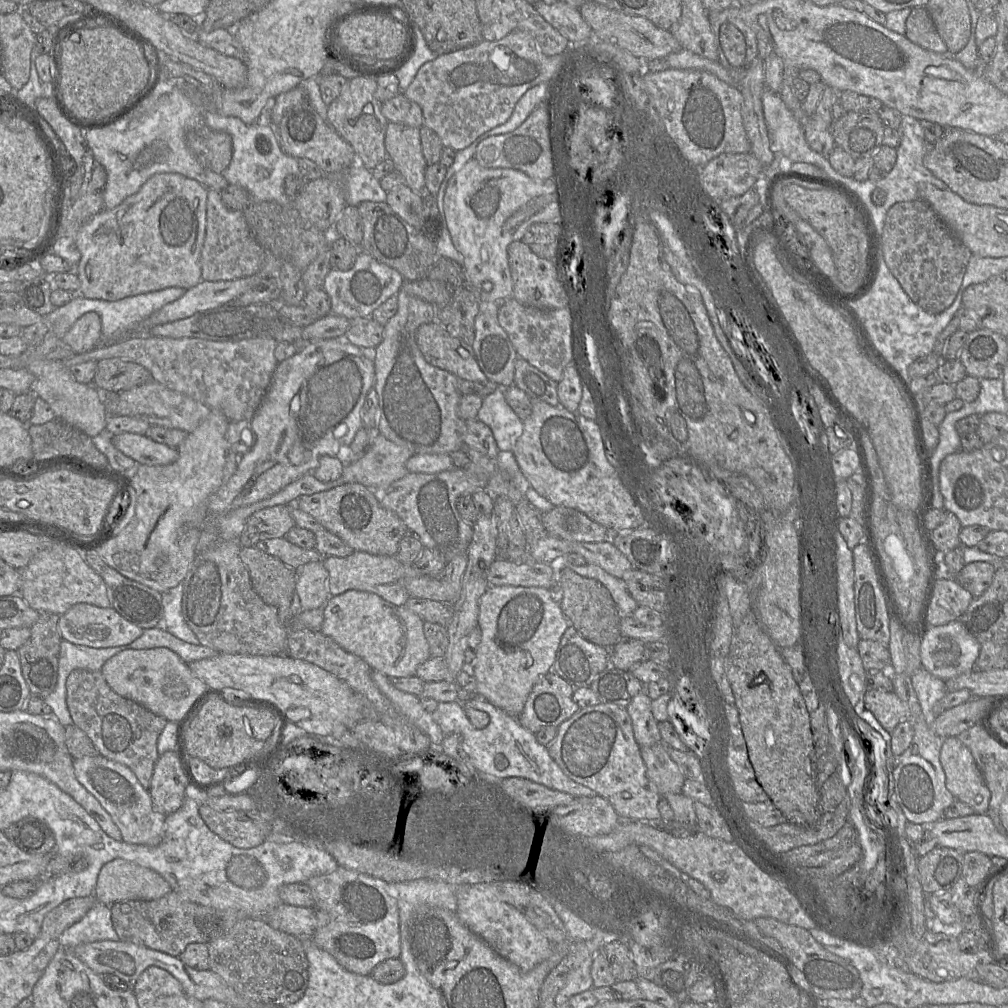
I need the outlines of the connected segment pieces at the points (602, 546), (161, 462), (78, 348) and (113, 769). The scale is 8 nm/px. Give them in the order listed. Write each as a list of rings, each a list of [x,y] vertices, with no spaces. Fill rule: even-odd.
[[[610,539],[597,543],[573,542],[573,552],[581,555],[587,563],[597,565],[619,579],[634,569]]]
[[[122,433],[112,436],[113,445],[141,465],[165,466],[178,458],[177,448],[157,443],[145,435]]]
[[[96,312],[83,314],[62,338],[75,354],[83,354],[101,343],[101,320]]]
[[[102,755],[74,759],[73,767],[78,782],[99,801],[119,828],[122,841],[147,846],[161,842],[166,815],[155,811],[148,790],[128,767]]]

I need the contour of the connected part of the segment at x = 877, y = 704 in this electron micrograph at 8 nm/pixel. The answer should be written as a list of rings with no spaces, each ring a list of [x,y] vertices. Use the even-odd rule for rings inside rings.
[[[867,689],[864,706],[889,733],[907,718],[907,708],[894,691]]]

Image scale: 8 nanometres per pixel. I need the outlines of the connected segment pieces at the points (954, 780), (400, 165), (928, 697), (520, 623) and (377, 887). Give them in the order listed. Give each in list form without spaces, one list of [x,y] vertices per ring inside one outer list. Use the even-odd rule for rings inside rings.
[[[957,736],[943,739],[940,763],[945,773],[946,787],[955,800],[968,804],[975,813],[986,814],[990,791],[970,750]]]
[[[389,122],[384,144],[388,157],[393,161],[395,170],[404,177],[405,184],[423,196],[428,164],[423,156],[419,128]]]
[[[921,667],[913,673],[911,682],[922,707],[926,722],[930,726],[937,717],[934,713],[935,704],[948,692],[945,681],[935,677]]]
[[[490,585],[487,588],[479,601],[477,622],[481,631],[481,641],[470,667],[476,679],[476,694],[517,718],[523,711],[534,684],[540,677],[552,671],[561,637],[570,623],[550,589],[510,585]]]
[[[339,866],[330,874],[310,878],[306,884],[312,891],[318,921],[311,940],[331,954],[342,967],[356,974],[369,975],[381,962],[400,958],[399,909],[397,901],[386,891],[385,881]]]

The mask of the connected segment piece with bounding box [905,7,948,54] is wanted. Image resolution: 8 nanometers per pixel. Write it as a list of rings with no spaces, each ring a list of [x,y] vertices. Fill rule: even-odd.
[[[925,7],[913,8],[906,21],[905,36],[914,44],[939,54],[948,53],[948,48],[937,33]]]

